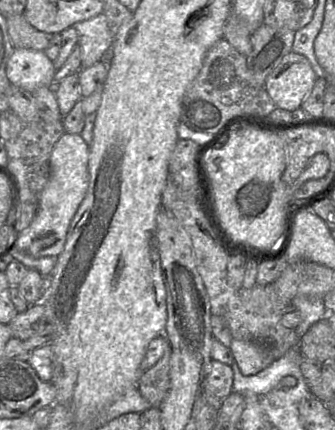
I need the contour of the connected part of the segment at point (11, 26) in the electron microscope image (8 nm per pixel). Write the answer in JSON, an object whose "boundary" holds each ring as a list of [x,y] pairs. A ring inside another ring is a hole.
{"boundary":[[[24,15],[6,17],[8,34],[15,48],[44,51],[51,41],[53,34],[35,29]]]}

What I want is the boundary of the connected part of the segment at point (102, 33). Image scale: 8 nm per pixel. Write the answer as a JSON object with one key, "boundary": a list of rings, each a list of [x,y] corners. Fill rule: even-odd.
{"boundary":[[[104,14],[72,25],[77,31],[77,44],[81,50],[81,68],[88,68],[96,62],[109,64],[113,36]]]}

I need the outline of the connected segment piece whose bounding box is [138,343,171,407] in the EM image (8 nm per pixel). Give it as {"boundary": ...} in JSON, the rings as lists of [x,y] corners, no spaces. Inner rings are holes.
{"boundary":[[[168,343],[160,360],[150,369],[142,372],[138,389],[151,407],[159,407],[164,400],[170,384],[171,346]]]}

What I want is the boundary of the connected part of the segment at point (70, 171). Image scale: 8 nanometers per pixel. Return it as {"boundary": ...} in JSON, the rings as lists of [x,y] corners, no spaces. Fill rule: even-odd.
{"boundary":[[[64,133],[50,157],[50,177],[41,192],[31,224],[15,234],[16,247],[36,257],[58,257],[64,250],[71,221],[85,198],[89,185],[89,147],[78,134]]]}

